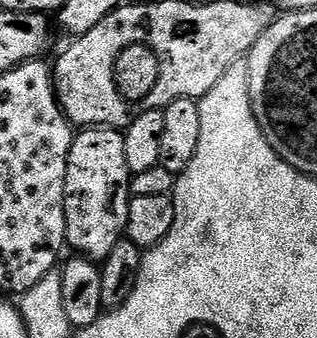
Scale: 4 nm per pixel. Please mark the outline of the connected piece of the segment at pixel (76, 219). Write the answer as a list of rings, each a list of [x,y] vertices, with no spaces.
[[[93,126],[78,131],[69,148],[69,160],[65,168],[65,232],[67,233],[67,246],[76,255],[90,258],[96,264],[102,264],[117,248],[117,244],[124,241],[129,220],[129,204],[132,200],[131,169],[125,164],[125,140],[123,130],[109,126]]]

